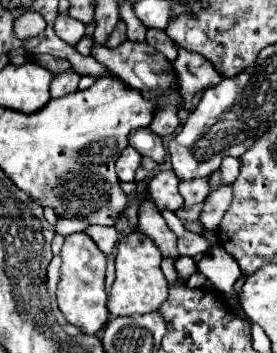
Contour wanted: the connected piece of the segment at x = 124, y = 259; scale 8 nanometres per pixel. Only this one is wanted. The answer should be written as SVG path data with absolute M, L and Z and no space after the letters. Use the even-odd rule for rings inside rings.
M131 232L123 236L117 244L115 258L115 282L111 286L107 308L111 316L131 316L155 312L161 302L167 300L167 280L161 272L161 252L157 246L141 232Z

